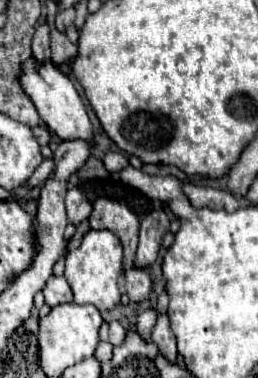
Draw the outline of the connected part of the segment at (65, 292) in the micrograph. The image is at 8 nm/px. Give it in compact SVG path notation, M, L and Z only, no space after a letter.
M50 276L50 280L44 286L44 296L46 296L48 306L72 302L72 288L64 276Z

